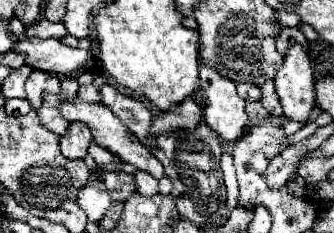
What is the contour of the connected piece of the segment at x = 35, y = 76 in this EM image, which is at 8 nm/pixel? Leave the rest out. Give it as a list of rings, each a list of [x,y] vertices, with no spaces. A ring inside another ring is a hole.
[[[34,70],[30,74],[30,78],[26,80],[26,94],[28,94],[28,102],[32,104],[32,108],[40,106],[40,98],[44,92],[58,94],[60,92],[60,78],[56,74],[44,72],[44,70]]]

